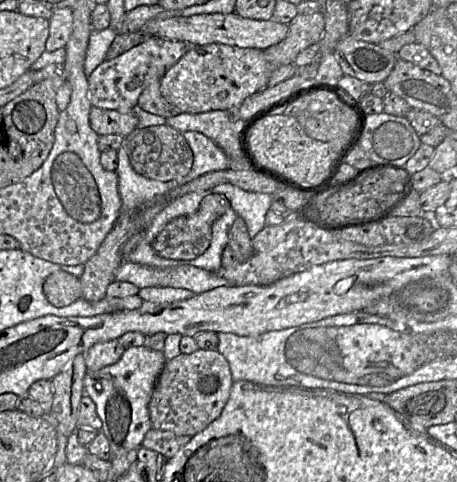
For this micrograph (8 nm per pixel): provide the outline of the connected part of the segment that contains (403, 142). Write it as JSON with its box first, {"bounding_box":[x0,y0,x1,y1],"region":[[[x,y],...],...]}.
{"bounding_box":[361,112,421,166],"region":[[[385,112],[368,114],[361,146],[374,162],[372,164],[405,166],[407,161],[416,153],[421,143],[415,129],[406,117],[394,116]]]}

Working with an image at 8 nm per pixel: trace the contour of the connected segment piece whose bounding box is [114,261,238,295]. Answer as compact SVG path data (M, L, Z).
M123 261L114 280L129 282L139 289L146 287L182 288L201 294L217 287L238 287L215 272L189 265L155 268Z

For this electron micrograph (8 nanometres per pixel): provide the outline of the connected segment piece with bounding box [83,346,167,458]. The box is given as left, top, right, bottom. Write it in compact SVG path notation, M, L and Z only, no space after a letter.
M146 346L126 348L121 358L112 365L89 371L84 377L84 393L96 404L102 421L101 431L107 437L112 458L142 446L145 434L152 428L149 402L158 377L167 362L162 351Z

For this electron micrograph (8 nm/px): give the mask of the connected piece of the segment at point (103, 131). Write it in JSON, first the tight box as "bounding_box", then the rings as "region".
{"bounding_box":[89,106,138,137],"region":[[[94,106],[90,110],[89,123],[99,136],[115,134],[125,137],[138,128],[138,118],[134,112],[120,113]]]}

